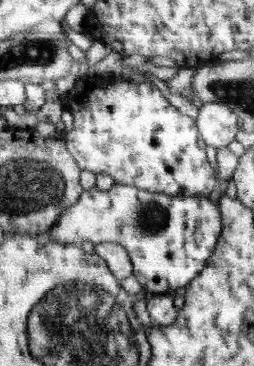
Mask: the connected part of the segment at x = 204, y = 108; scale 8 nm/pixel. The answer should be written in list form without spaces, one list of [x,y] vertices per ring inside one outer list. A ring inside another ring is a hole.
[[[200,105],[198,111],[198,133],[202,135],[204,147],[224,149],[228,143],[234,141],[234,133],[238,129],[236,115],[228,111],[224,105]]]

